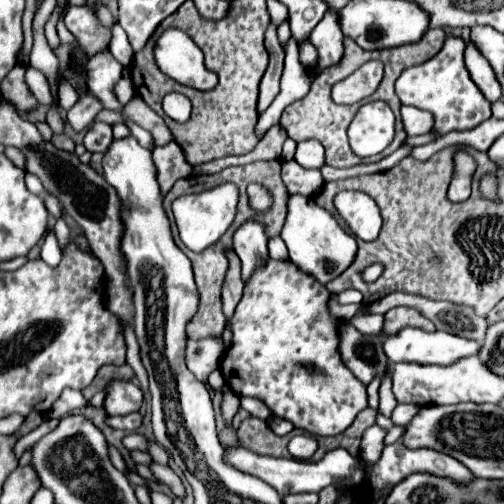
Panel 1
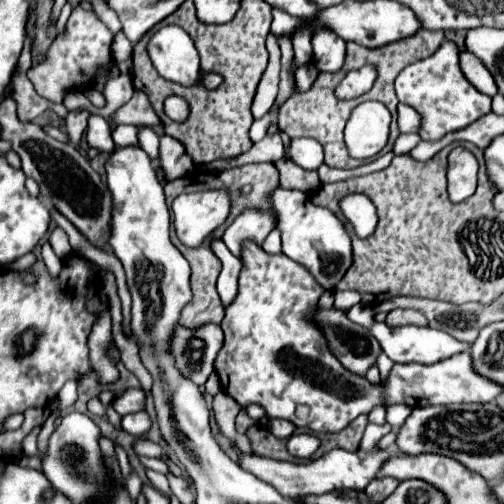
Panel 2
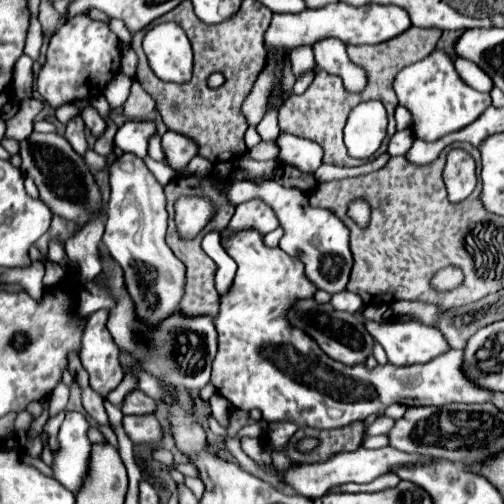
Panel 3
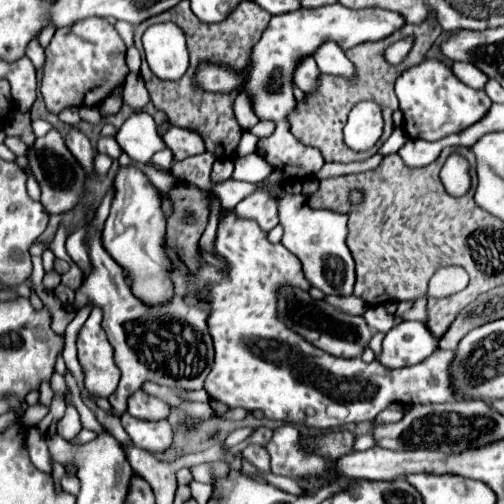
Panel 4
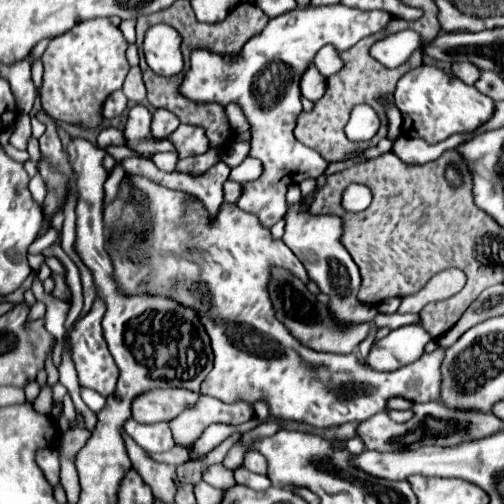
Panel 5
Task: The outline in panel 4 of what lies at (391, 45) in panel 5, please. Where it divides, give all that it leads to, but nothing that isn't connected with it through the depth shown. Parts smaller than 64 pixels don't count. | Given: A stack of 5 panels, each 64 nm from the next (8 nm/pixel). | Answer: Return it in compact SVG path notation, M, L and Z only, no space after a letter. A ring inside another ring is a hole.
M400 40L400 42L394 42L388 50L386 50L386 60L390 64L398 64L400 60L404 60L404 56L408 54L408 50L412 48L412 40Z

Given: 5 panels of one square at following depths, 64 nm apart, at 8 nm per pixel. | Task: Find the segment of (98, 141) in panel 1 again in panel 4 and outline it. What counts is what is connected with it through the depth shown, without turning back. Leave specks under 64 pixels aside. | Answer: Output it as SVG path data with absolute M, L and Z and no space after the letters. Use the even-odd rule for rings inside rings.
M82 106L80 108L80 118L84 122L90 122L90 124L100 124L100 120L102 120L96 106Z

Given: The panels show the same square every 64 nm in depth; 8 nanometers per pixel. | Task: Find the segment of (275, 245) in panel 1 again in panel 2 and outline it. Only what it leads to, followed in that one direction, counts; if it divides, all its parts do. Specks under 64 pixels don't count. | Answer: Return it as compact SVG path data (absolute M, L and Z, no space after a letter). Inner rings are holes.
M275 228L263 242L262 248L270 254L282 253L280 231Z

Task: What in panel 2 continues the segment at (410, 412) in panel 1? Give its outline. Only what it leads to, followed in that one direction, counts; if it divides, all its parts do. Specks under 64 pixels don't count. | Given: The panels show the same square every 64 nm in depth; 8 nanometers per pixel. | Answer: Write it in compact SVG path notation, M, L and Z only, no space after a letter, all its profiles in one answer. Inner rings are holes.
M400 404L400 406L388 406L388 410L386 410L388 414L386 414L386 420L388 420L388 424L392 426L392 428L400 428L402 424L404 424L404 420L406 420L406 416L412 412L412 408L408 408L408 406L404 406L404 404Z

